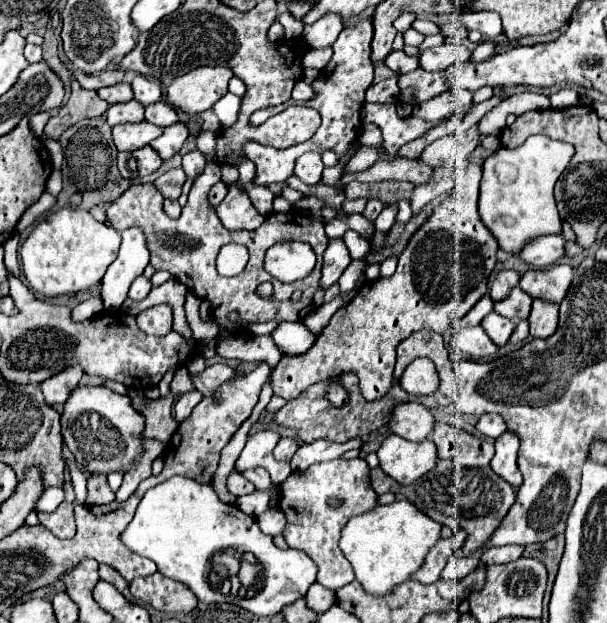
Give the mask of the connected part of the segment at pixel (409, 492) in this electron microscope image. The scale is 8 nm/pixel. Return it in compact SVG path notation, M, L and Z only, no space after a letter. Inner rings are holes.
M453 467L453 471L447 471L447 473L439 473L431 469L427 475L423 475L419 481L411 485L399 485L397 481L391 481L391 477L387 477L381 469L371 469L371 485L377 495L389 493L389 491L401 493L421 513L435 519L437 523L445 523L455 531L463 529L467 533L467 539L461 547L465 555L477 553L485 545L487 537L491 537L491 533L499 527L499 521L503 521L503 517L515 503L513 487L507 485L503 479L499 479L489 467L481 467L481 469Z

